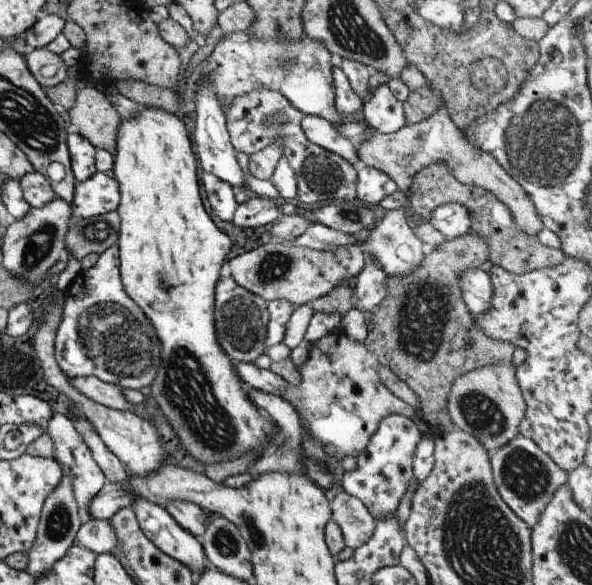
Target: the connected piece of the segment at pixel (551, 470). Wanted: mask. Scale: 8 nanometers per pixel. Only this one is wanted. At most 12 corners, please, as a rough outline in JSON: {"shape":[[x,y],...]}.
{"shape":[[521,434],[490,458],[505,504],[533,528],[568,471]]}

